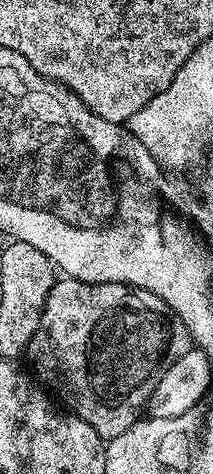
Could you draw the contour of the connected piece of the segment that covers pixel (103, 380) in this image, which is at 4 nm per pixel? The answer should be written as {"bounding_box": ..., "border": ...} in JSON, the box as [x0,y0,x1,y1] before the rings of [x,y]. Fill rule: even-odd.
{"bounding_box":[25,279,192,442],"border":[[[59,279],[49,291],[25,357],[35,368],[34,376],[56,398],[59,396],[74,416],[85,419],[85,423],[108,442],[129,431],[129,427],[144,416],[147,400],[153,395],[161,375],[165,375],[165,371],[169,371],[169,367],[173,367],[173,363],[177,363],[192,345],[185,323],[181,323],[179,316],[151,291],[112,281],[85,283]]]}

